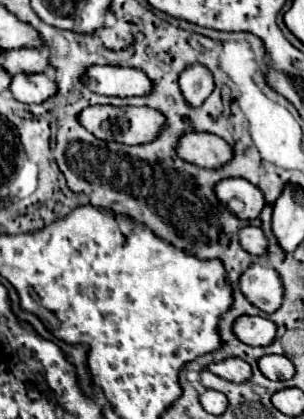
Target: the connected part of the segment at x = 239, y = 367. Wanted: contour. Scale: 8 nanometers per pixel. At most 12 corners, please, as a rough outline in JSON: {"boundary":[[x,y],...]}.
{"boundary":[[235,357],[209,365],[231,383],[247,383],[251,365]]}

